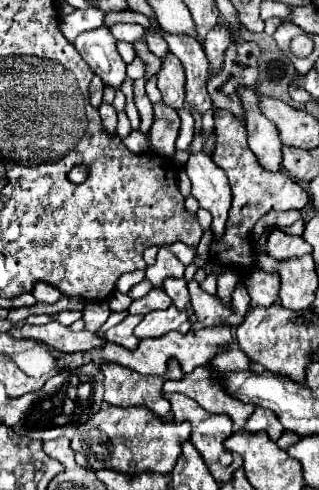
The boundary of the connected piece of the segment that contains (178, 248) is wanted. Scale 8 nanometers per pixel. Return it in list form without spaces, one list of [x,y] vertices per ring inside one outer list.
[[[174,243],[174,245],[170,247],[170,251],[172,251],[184,265],[190,265],[192,259],[194,259],[194,255],[196,255],[196,249],[192,249],[192,247],[184,245],[184,243]]]

